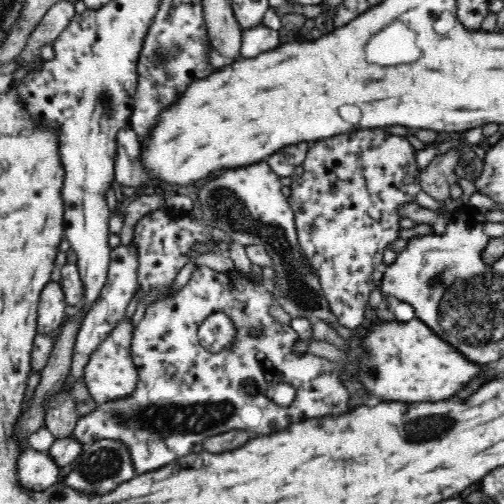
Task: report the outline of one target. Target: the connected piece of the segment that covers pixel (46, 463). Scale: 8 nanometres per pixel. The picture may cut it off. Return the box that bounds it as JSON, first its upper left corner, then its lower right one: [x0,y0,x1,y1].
[16,448,58,492]

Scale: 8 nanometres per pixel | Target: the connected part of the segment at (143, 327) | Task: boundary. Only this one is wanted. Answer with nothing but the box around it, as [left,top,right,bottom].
[70,265,350,474]

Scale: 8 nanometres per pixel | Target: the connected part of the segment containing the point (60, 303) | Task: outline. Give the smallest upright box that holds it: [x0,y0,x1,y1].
[36,282,64,335]

